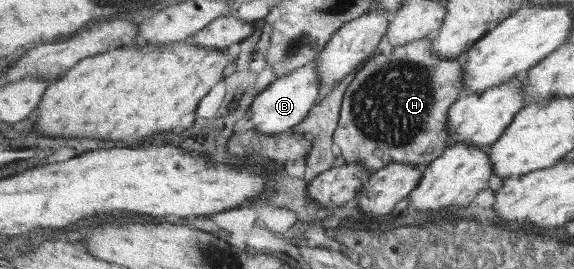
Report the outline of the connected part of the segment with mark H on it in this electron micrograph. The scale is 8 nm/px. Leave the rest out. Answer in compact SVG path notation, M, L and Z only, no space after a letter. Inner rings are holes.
M431 37L394 46L389 54L376 53L356 73L344 96L339 126L333 139L337 152L342 154L346 163L363 161L369 165L371 172L392 163L408 163L418 167L431 164L450 145L452 135L447 117L451 107L465 94L463 71L464 64L460 58L444 61L433 53Z

